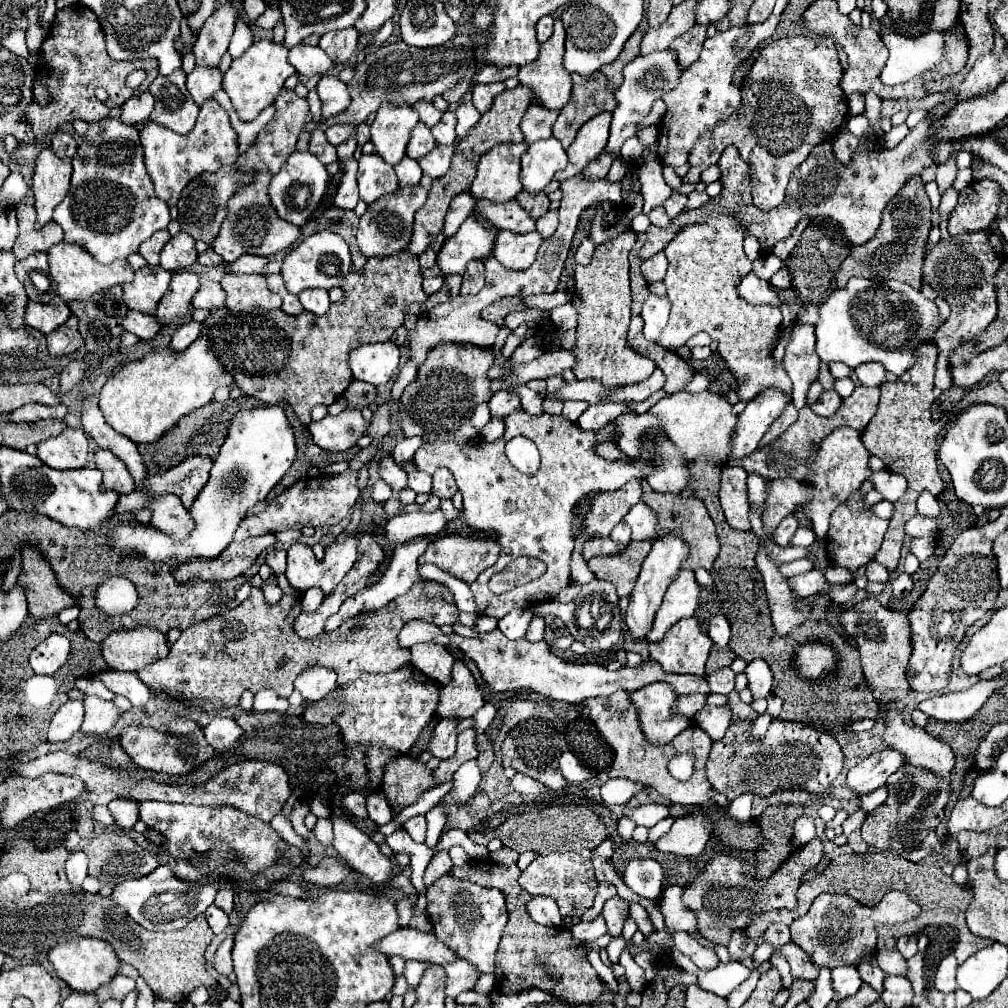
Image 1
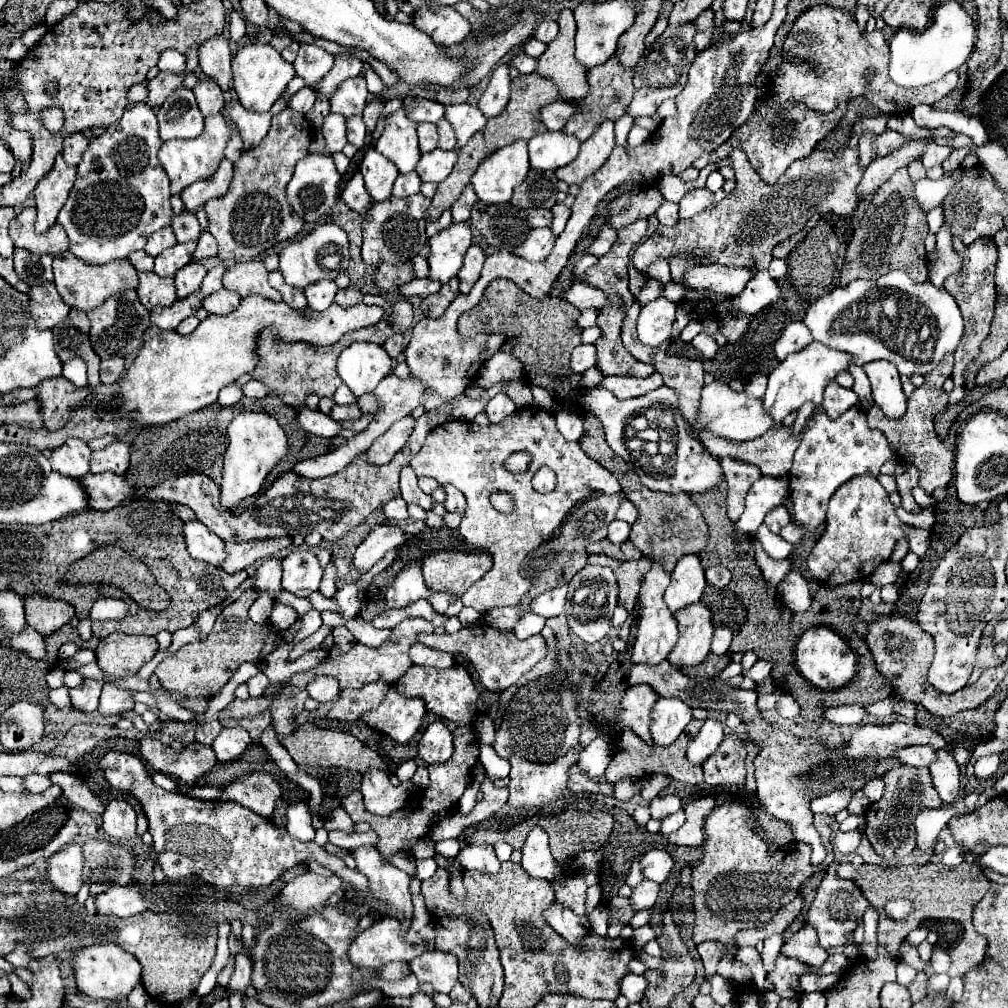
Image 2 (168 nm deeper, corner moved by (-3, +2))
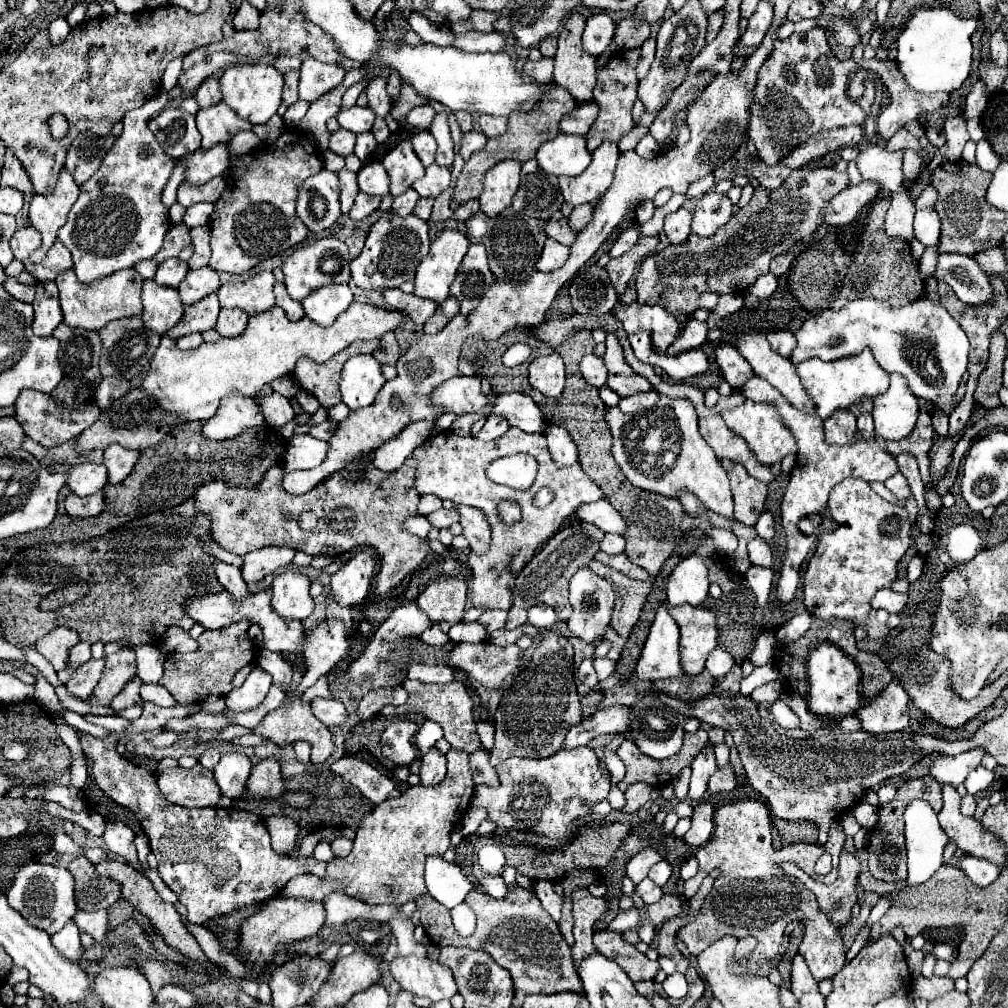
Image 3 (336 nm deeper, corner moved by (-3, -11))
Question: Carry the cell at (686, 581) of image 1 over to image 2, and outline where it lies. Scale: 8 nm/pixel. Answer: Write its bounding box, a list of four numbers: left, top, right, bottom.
[664,554,706,612]

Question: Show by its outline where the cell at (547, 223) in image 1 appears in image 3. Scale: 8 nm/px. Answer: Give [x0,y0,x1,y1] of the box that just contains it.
[568,205,594,233]

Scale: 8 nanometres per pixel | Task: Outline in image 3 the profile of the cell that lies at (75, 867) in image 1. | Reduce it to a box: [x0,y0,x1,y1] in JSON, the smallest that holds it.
[8,863,78,935]

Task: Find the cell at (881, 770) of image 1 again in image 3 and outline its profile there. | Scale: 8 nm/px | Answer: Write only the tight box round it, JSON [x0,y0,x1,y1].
[930,749,984,787]

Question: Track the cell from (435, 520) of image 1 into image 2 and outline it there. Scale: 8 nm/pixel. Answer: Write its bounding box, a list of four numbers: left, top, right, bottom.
[352,524,404,574]

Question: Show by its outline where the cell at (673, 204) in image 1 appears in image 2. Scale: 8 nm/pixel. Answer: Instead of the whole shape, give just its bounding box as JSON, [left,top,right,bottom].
[680,188,714,218]

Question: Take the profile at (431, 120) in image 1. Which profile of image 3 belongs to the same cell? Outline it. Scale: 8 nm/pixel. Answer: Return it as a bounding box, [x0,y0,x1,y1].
[406,105,436,129]

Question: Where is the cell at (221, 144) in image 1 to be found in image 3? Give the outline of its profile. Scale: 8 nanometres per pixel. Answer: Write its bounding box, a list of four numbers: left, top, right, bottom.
[180,143,228,185]

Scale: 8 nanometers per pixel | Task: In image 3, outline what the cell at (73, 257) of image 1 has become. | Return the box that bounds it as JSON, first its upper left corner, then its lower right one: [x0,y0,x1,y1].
[54,269,144,331]

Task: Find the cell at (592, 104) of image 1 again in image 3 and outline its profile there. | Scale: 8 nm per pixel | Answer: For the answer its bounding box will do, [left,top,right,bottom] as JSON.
[586,49,640,153]

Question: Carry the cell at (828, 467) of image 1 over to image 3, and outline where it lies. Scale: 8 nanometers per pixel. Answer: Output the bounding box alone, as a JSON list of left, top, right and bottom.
[742,377,898,601]

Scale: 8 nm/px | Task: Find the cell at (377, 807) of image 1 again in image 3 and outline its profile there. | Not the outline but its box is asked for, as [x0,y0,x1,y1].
[330,757,394,805]

